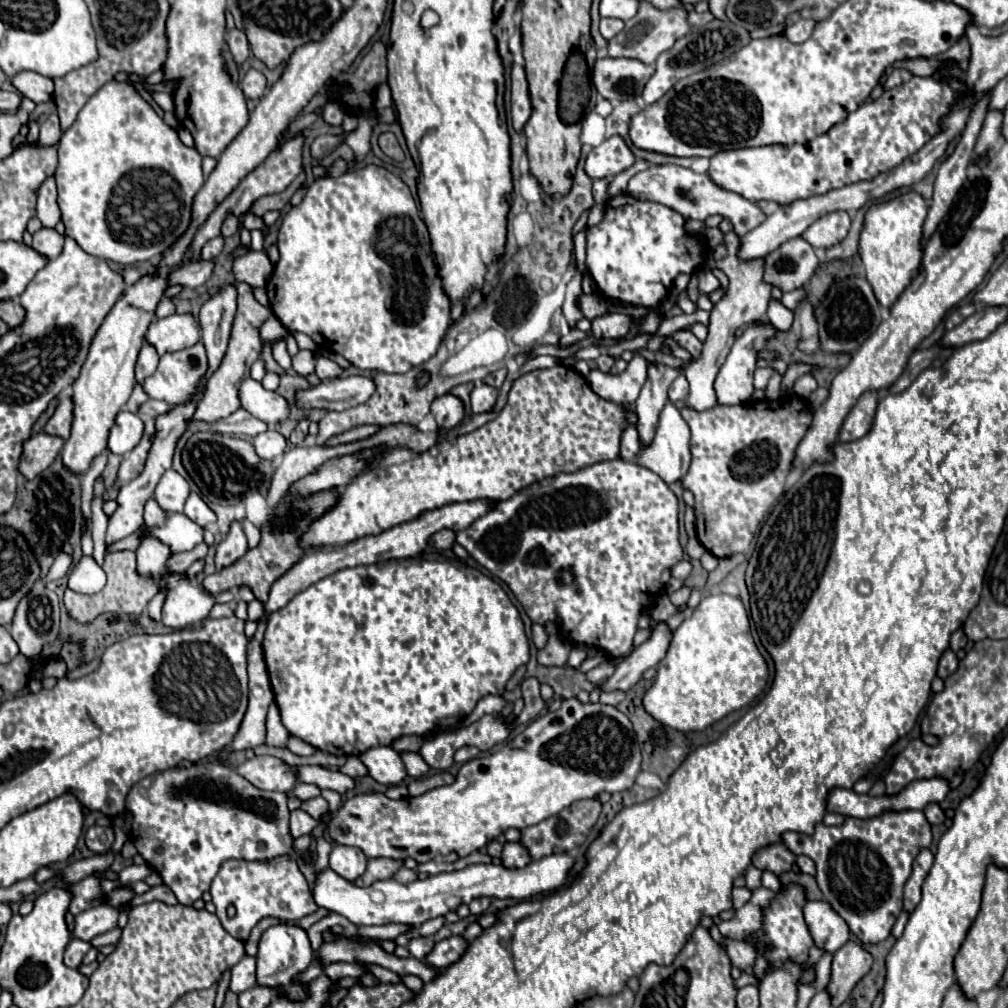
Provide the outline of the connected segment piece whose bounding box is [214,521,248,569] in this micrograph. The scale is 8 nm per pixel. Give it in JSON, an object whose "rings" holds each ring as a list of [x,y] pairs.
{"rings":[[[234,521],[230,525],[228,535],[216,545],[216,557],[214,557],[216,569],[222,569],[222,567],[232,565],[246,551],[248,551],[248,543],[246,543],[246,535],[244,535],[242,523],[240,521]]]}

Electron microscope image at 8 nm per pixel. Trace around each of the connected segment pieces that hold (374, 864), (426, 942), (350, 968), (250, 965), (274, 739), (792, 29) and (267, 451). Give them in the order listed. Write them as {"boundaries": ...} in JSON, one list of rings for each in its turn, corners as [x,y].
{"boundaries":[[[[370,859],[368,867],[362,875],[362,883],[372,885],[374,881],[390,879],[400,867],[402,867],[402,861],[398,861],[398,859]]],[[[414,937],[408,943],[408,949],[416,959],[424,959],[424,955],[428,955],[428,951],[432,951],[432,947],[434,947],[432,937]]],[[[330,963],[324,973],[330,979],[342,979],[342,977],[360,977],[364,973],[368,973],[368,969],[360,963]]],[[[242,957],[238,965],[232,967],[232,981],[230,991],[242,993],[256,985],[256,957]]],[[[272,703],[270,711],[268,711],[268,745],[274,745],[274,747],[286,747],[286,741],[288,741],[290,733],[286,731],[286,727],[282,725],[280,721],[280,711],[276,707],[276,703]]],[[[798,19],[794,25],[790,25],[784,33],[786,37],[792,41],[792,43],[804,43],[810,35],[812,35],[812,29],[814,29],[816,21],[814,19]]],[[[268,429],[260,435],[256,435],[252,439],[252,445],[256,449],[256,455],[260,455],[260,459],[264,461],[272,461],[274,457],[282,455],[284,453],[284,447],[286,447],[286,439],[274,431],[274,429]]]]}

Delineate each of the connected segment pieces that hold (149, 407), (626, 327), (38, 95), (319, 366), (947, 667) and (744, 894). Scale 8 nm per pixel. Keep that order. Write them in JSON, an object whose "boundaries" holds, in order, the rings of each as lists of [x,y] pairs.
{"boundaries":[[[[148,399],[142,407],[140,407],[140,415],[150,415],[150,417],[160,417],[164,413],[168,413],[172,407],[164,401],[156,401],[156,399]]],[[[606,313],[592,319],[594,337],[624,337],[632,327],[632,319],[622,313]]],[[[22,71],[16,77],[12,77],[14,87],[34,103],[48,103],[52,101],[52,91],[54,91],[54,81],[34,73],[34,71]]],[[[318,357],[318,363],[316,363],[316,375],[324,381],[324,379],[336,379],[342,375],[342,367],[338,363],[334,363],[332,359],[328,357]]],[[[946,649],[944,655],[940,657],[940,665],[938,665],[938,677],[946,679],[948,675],[952,675],[958,669],[958,659],[954,655],[952,649]]],[[[734,887],[732,889],[732,905],[734,909],[736,907],[742,907],[744,903],[747,903],[752,896],[752,891],[748,887]]]]}

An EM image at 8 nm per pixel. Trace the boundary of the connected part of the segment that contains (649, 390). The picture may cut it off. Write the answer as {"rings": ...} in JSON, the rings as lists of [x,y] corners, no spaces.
{"rings":[[[648,363],[648,379],[636,399],[636,415],[638,415],[638,433],[642,445],[648,445],[656,431],[658,413],[668,401],[668,387],[680,375],[680,371],[664,365],[664,363]]]}

